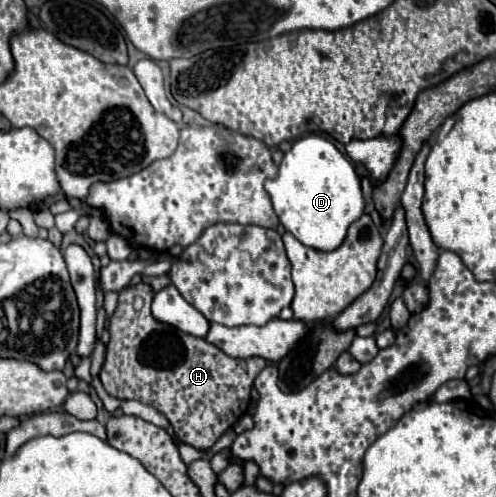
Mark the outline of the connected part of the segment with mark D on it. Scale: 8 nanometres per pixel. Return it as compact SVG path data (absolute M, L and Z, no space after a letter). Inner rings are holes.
M310 134L298 138L284 154L278 176L264 184L280 224L292 232L304 246L316 250L336 250L346 238L348 226L364 214L364 196L360 178L350 162L332 142Z

